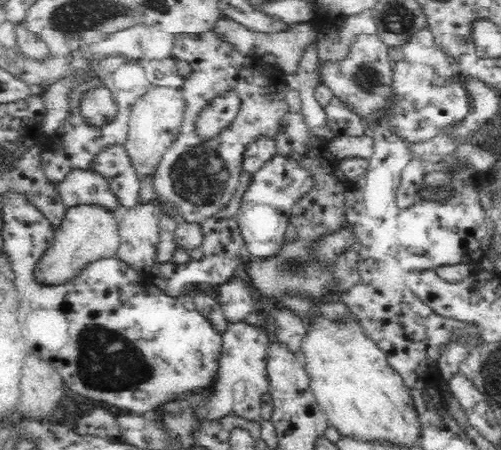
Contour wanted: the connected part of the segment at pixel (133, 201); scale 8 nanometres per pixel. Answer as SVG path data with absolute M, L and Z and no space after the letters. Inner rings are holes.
M124 144L104 146L91 160L88 170L98 173L108 182L110 193L118 199L120 208L137 206L144 199L143 183L131 166Z

